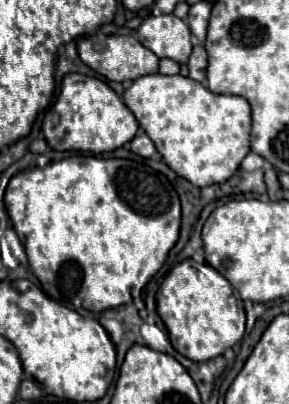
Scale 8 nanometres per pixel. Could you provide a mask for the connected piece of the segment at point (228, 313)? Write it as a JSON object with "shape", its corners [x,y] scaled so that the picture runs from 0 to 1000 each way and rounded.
{"shape":[[[644,641],[616,651],[540,725],[547,780],[561,785],[595,859],[664,894],[720,894],[810,859],[844,829],[851,780],[830,775],[803,705],[720,651]]]}

